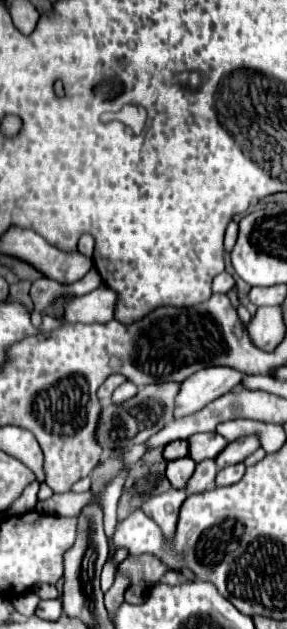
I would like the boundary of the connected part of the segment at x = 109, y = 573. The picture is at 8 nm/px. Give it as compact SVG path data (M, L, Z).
M113 553L109 555L107 565L105 565L103 573L101 573L101 589L103 589L103 593L107 593L107 591L109 591L109 587L113 585L113 579L115 579L115 567L111 565L111 557L113 557Z

